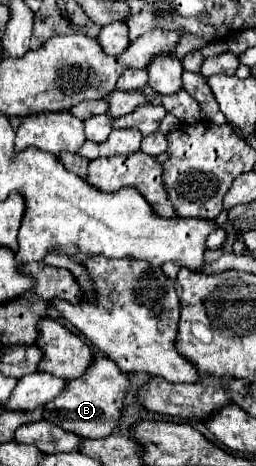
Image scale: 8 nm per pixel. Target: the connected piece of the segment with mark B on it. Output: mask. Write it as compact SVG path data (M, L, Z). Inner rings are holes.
M97 354L85 374L79 376L79 380L67 380L65 392L43 406L43 418L81 438L105 438L117 426L117 420L121 416L121 400L125 398L127 386L129 380L117 368L117 364L113 364L103 354Z

